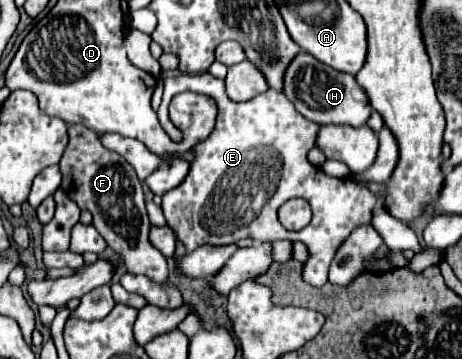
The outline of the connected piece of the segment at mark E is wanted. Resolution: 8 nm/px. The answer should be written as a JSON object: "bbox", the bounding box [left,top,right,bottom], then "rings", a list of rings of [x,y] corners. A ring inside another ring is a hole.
{"bbox":[157,73,378,287],"rings":[[[210,73],[168,77],[157,116],[162,129],[173,141],[180,142],[182,133],[170,121],[169,104],[172,97],[182,91],[212,95],[218,103],[218,119],[212,135],[194,147],[196,159],[190,165],[188,177],[178,189],[162,197],[164,217],[176,231],[176,237],[188,251],[206,243],[230,245],[244,237],[256,241],[302,241],[310,249],[310,259],[303,263],[302,278],[314,287],[322,287],[338,245],[346,241],[352,229],[372,221],[378,197],[352,179],[336,179],[326,175],[320,167],[310,165],[306,153],[314,147],[320,127],[302,117],[282,91],[268,89],[246,103],[236,103],[226,95],[224,81]],[[294,197],[306,199],[312,207],[312,221],[302,231],[288,231],[278,221],[278,209]]]}

